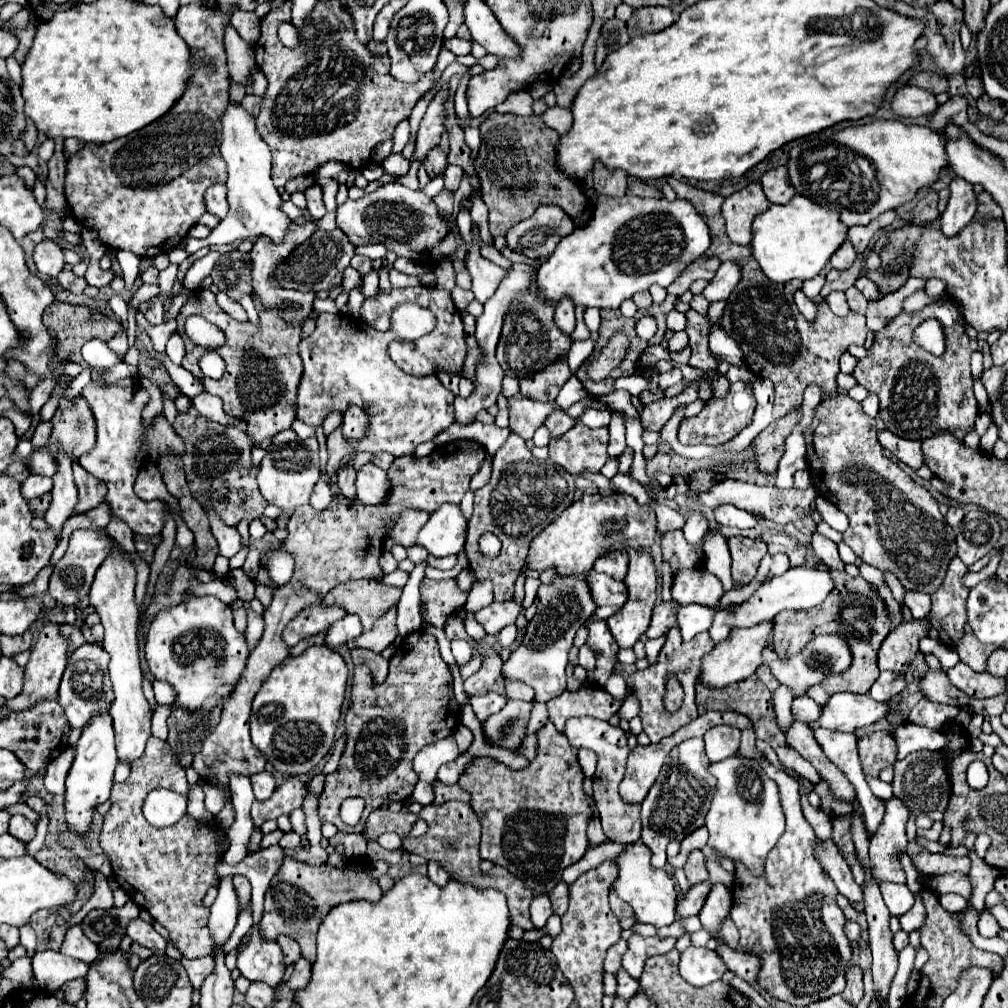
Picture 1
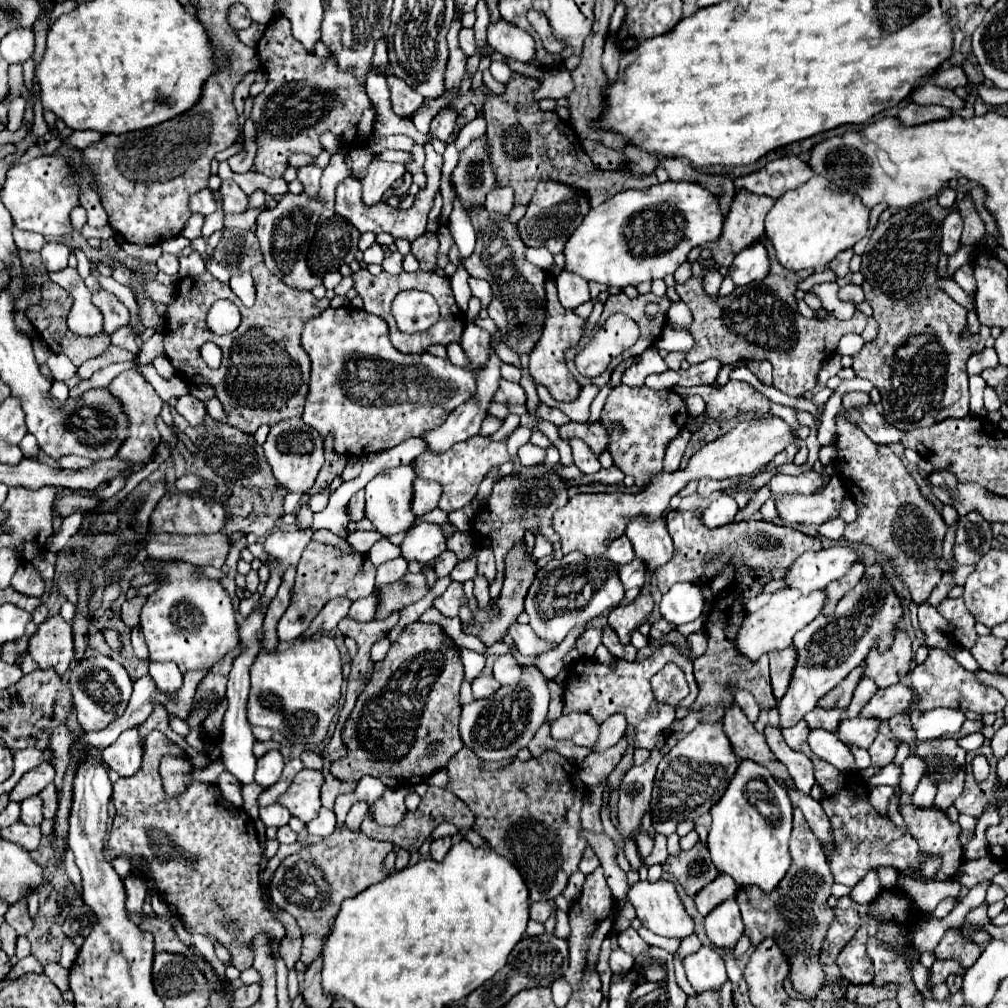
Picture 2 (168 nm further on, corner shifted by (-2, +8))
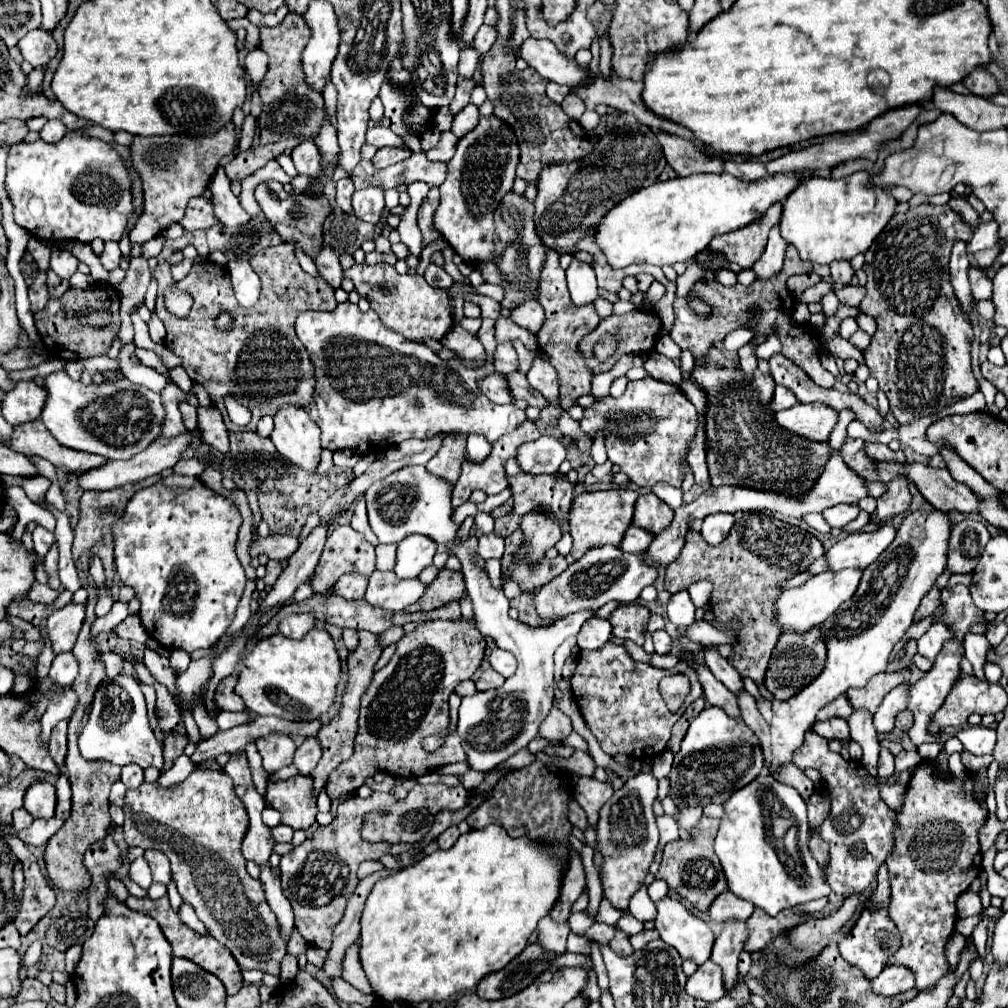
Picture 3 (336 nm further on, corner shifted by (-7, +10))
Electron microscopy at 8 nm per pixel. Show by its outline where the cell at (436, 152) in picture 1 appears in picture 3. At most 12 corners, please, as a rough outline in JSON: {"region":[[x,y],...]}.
{"region":[[473,79],[457,81],[457,93],[449,105],[455,117],[471,99]]}

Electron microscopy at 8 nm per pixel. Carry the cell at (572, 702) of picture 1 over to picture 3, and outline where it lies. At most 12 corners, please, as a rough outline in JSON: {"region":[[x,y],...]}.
{"region":[[621,645],[579,653],[579,711],[605,753],[645,761],[665,751],[671,713],[657,691],[695,669],[633,661]]}

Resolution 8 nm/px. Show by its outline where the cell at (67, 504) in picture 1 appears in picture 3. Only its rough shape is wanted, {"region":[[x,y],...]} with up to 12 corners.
{"region":[[43,377],[41,421],[69,449],[129,459],[161,433],[159,395],[127,379]]}

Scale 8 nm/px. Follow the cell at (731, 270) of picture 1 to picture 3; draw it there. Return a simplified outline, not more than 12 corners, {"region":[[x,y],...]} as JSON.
{"region":[[775,225],[763,257],[755,261],[757,279],[781,271],[787,241]]}

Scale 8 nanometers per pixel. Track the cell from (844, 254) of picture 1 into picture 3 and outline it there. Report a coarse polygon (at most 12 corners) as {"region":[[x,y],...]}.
{"region":[[833,261],[835,283],[849,285],[855,271],[849,261]]}

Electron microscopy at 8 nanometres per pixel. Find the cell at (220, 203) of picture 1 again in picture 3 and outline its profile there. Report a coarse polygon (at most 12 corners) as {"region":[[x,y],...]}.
{"region":[[193,197],[179,221],[187,231],[209,229],[217,221],[207,197]]}

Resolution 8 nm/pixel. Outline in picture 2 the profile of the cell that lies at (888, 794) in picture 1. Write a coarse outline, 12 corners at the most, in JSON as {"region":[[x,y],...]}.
{"region":[[849,747],[854,756],[858,770],[871,765],[867,749]]}

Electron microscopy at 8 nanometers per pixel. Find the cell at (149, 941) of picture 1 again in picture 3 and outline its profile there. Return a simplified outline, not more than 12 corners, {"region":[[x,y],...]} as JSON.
{"region":[[143,857],[129,867],[129,879],[141,887],[151,885],[151,869]]}

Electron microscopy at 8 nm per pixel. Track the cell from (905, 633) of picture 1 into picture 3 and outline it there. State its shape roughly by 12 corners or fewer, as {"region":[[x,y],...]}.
{"region":[[909,669],[879,673],[863,689],[849,689],[855,709],[869,713],[897,685],[909,683]]}

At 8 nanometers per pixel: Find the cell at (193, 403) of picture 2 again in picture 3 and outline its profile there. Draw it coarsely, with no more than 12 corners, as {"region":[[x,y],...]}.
{"region":[[197,407],[203,443],[229,451],[229,433],[219,409]]}

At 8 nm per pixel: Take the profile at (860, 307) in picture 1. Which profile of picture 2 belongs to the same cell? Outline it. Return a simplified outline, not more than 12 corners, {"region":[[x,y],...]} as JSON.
{"region":[[844,285],[838,291],[842,301],[862,303],[862,287]]}

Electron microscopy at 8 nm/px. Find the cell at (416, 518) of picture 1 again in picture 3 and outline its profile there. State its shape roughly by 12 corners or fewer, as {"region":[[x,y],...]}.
{"region":[[447,437],[427,463],[435,477],[455,483],[465,461],[465,439]]}

